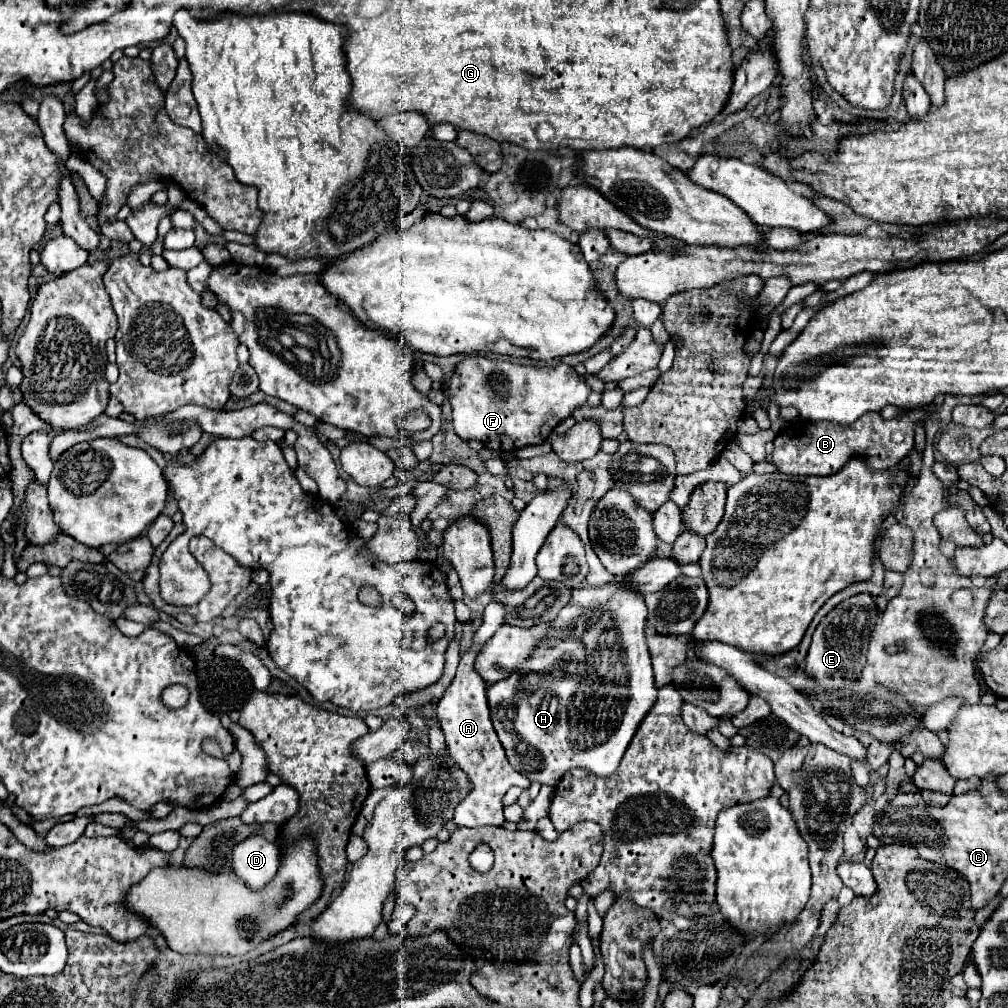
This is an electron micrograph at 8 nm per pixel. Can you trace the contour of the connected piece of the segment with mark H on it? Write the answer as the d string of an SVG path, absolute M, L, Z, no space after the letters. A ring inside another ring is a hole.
M614 584L608 586L584 586L584 588L576 588L572 590L572 600L562 608L562 612L558 614L558 618L552 624L552 630L548 634L548 638L544 642L540 642L538 650L532 654L530 662L526 662L518 672L512 672L506 680L500 680L496 684L490 684L486 688L486 696L488 696L488 704L490 704L490 716L492 716L492 724L494 730L506 750L506 756L510 758L510 764L524 774L530 782L540 782L540 784L550 784L556 786L558 780L562 780L562 776L570 770L570 768L586 768L596 776L612 776L640 724L640 720L646 716L646 712L652 708L654 700L656 700L656 684L654 684L654 674L652 674L652 664L650 664L650 654L648 654L648 646L646 646L646 636L644 636L644 626L646 626L646 604L644 598L634 594L634 592L626 592L616 588ZM586 634L596 634L596 646L588 644Z

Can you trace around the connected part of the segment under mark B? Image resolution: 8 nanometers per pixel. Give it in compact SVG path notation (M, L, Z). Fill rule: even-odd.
M910 410L908 414L884 420L878 412L868 412L860 416L854 424L842 426L837 422L820 421L813 423L799 422L791 424L774 438L772 462L782 474L800 474L800 476L826 476L838 472L850 456L866 456L872 468L894 468L914 446L914 424L920 422L928 412ZM790 440L790 446L788 446ZM804 446L804 462L802 462Z

